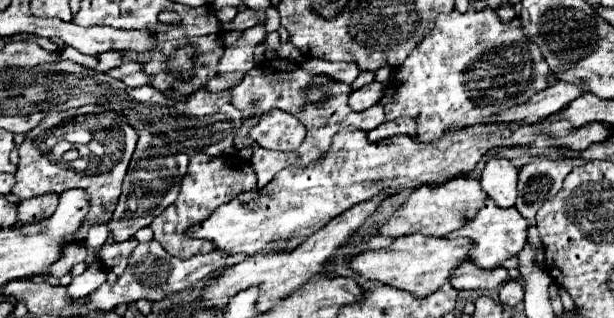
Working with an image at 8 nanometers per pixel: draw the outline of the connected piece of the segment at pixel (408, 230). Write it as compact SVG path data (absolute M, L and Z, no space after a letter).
M452 177L446 183L438 185L424 185L416 189L408 201L402 205L400 211L382 227L382 235L390 237L402 237L402 235L412 235L412 233L422 233L422 235L436 235L436 237L448 237L452 231L464 227L468 221L476 217L480 207L488 195L482 191L478 179L470 177Z

